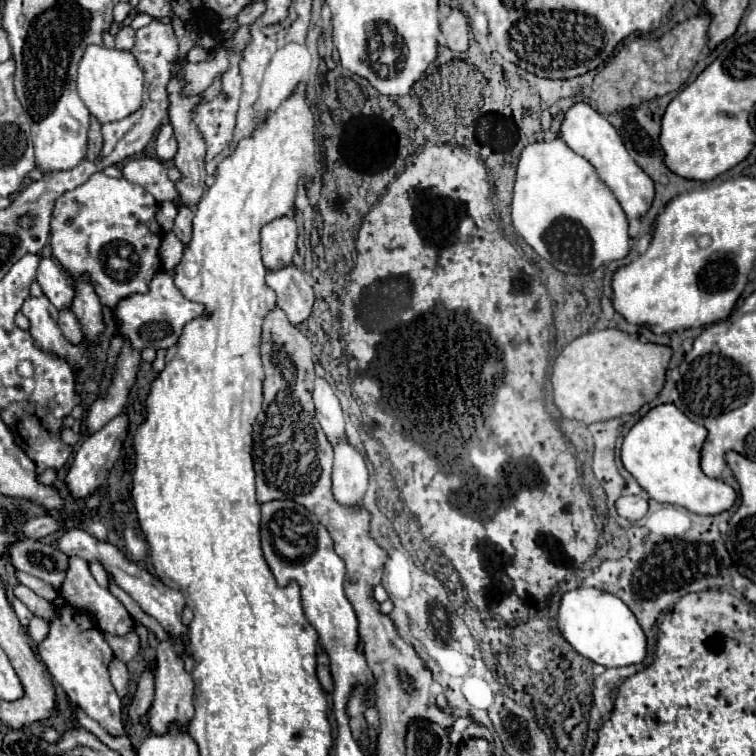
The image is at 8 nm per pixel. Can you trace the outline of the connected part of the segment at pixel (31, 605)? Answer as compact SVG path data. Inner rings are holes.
M19 584L19 586L15 586L15 596L35 614L35 616L39 616L39 618L43 618L43 620L51 620L53 618L53 606L45 600L45 598L41 598L41 596L37 596L33 590L29 590L27 586L23 586L23 584Z

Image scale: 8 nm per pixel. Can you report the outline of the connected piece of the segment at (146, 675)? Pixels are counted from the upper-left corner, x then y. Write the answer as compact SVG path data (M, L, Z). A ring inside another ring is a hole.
M145 668L145 672L139 678L137 692L127 708L127 716L133 724L139 722L139 718L149 710L153 702L153 694L155 694L155 668Z

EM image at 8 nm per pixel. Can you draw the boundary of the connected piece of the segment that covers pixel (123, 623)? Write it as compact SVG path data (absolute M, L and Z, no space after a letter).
M71 556L69 558L69 570L67 570L67 578L61 586L61 594L77 608L85 610L91 614L91 618L95 620L95 624L107 632L107 634L115 634L115 636L125 636L127 632L133 630L135 622L131 618L131 614L127 612L127 608L103 586L97 584L97 580L93 578L93 574L89 572L89 564L87 560L81 560L79 556Z

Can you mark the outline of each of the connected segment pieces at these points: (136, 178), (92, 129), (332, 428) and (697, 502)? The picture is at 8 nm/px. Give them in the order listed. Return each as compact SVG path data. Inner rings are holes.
M137 158L137 160L125 162L119 168L121 168L125 180L141 184L149 194L155 196L157 202L177 198L177 188L167 178L167 168L161 160L157 160L157 158Z
M91 116L91 126L89 126L89 144L87 144L87 158L95 160L97 152L101 150L101 124L95 116Z
M315 380L315 390L313 390L313 402L315 402L315 412L317 420L329 440L331 446L337 446L345 440L345 420L341 412L339 398L335 396L333 388L323 380Z
M659 404L651 408L621 444L621 462L651 500L683 506L693 514L719 514L735 502L735 490L721 480L707 478L699 468L699 452L705 440L705 426L689 420L675 404Z

